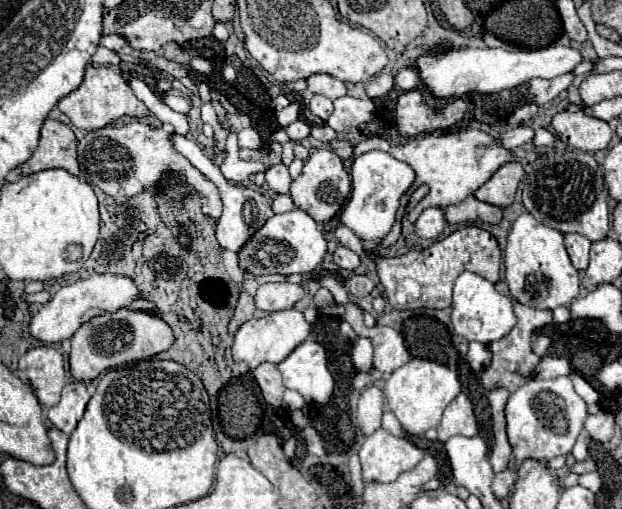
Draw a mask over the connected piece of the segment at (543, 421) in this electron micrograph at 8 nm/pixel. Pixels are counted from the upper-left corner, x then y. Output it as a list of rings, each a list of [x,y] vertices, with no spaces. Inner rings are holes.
[[[570,377],[558,379],[532,379],[522,385],[506,403],[508,439],[514,451],[514,463],[520,465],[524,459],[532,457],[542,463],[558,455],[568,455],[576,443],[576,437],[584,429],[588,417],[588,405],[576,395]]]

